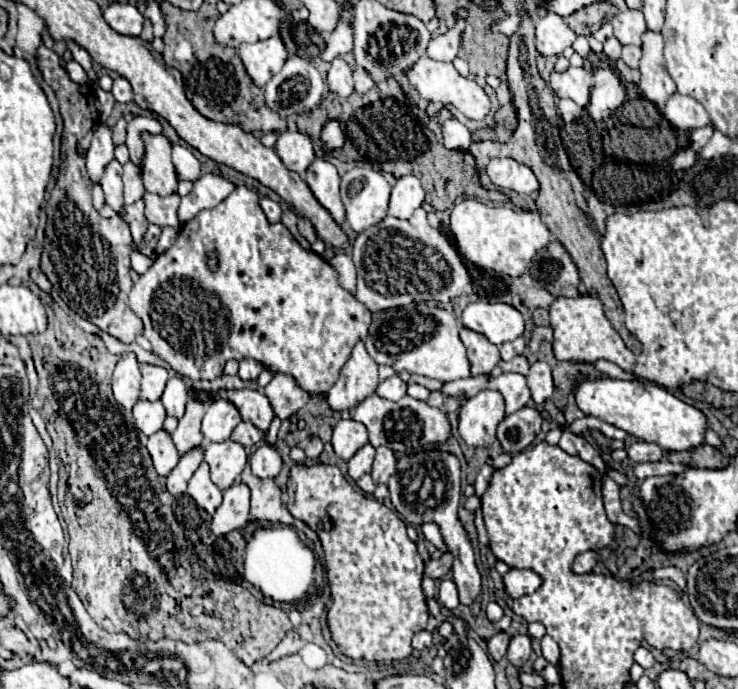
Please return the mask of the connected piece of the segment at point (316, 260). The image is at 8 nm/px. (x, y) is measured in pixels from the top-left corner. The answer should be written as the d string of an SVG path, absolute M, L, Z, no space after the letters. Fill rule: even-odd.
M247 186L235 188L221 204L217 204L211 210L201 210L193 220L185 222L179 228L179 234L177 234L173 246L169 250L165 250L163 254L159 254L157 260L153 262L153 266L145 274L141 274L141 278L133 284L133 290L129 292L129 308L143 320L145 338L153 344L153 350L157 352L157 356L161 356L163 360L167 360L171 364L171 368L177 374L181 374L181 376L187 376L191 380L205 380L205 378L213 380L213 378L217 378L217 376L223 374L223 366L225 366L225 362L229 358L235 358L235 360L253 358L253 360L259 360L261 364L265 364L273 372L291 374L303 390L313 392L313 394L329 390L329 386L337 380L337 374L339 374L341 366L347 362L347 358L349 358L351 348L355 346L355 342L367 338L367 328L371 324L371 312L367 310L365 304L361 304L353 294L349 294L339 284L335 268L327 260L323 260L319 254L315 254L313 250L301 248L299 242L287 230L287 226L283 226L281 222L271 224L267 220L265 212L259 206L259 194L253 192L253 190L249 190ZM211 248L219 252L219 268L217 268L217 272L211 272L207 268L207 262L205 262L205 254Z

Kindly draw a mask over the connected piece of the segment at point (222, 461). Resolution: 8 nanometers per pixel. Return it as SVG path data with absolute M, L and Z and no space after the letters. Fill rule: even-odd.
M225 440L219 444L209 444L205 448L205 462L211 468L211 480L221 490L227 490L239 482L239 476L247 464L247 452L241 444Z

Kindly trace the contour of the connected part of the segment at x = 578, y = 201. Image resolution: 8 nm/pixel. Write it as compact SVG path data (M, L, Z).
M523 14L521 16L521 26L519 30L509 38L509 58L507 58L507 82L513 94L513 102L517 106L517 114L519 114L519 126L513 134L513 138L505 144L497 144L497 142L473 142L469 152L473 154L475 162L477 162L477 170L483 172L487 162L495 156L507 156L513 158L521 164L525 164L527 168L533 170L533 174L539 180L539 196L537 196L537 210L541 214L541 220L547 224L547 228L551 230L551 234L567 248L567 252L571 254L573 262L579 268L579 276L581 282L587 288L587 294L601 298L603 306L605 306L605 314L611 320L613 328L619 332L619 336L623 338L623 342L635 352L641 352L641 342L635 340L635 336L625 328L625 314L623 314L623 306L621 300L613 288L613 284L609 282L607 274L605 274L605 256L601 250L601 240L595 236L595 230L591 226L589 214L587 214L587 200L585 200L585 184L581 182L581 178L577 176L577 172L573 170L573 166L569 164L569 158L565 154L565 148L561 144L559 138L559 126L557 126L557 112L555 112L555 98L553 98L553 90L547 86L547 82L539 76L537 66L535 66L535 30L533 30L533 18L531 14Z

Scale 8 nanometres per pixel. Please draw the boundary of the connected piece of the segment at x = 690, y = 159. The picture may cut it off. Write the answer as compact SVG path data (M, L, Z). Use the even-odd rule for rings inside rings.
M691 148L689 150L679 150L671 160L671 168L674 171L687 170L689 166L693 166L695 158L697 158L697 154Z

